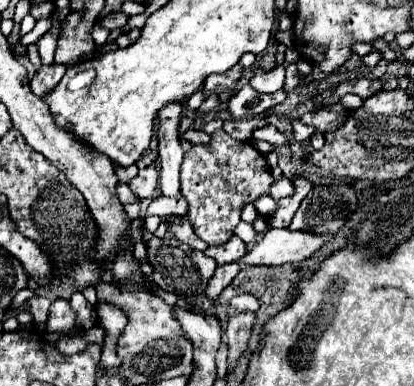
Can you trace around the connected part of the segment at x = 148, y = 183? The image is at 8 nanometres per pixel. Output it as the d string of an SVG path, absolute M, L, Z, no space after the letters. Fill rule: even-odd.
M151 165L151 167L147 167L147 169L139 171L139 173L137 173L137 177L129 181L129 187L131 187L131 191L133 191L137 197L147 199L147 197L151 197L151 193L155 191L157 179L159 179L157 167L155 167L155 165Z

